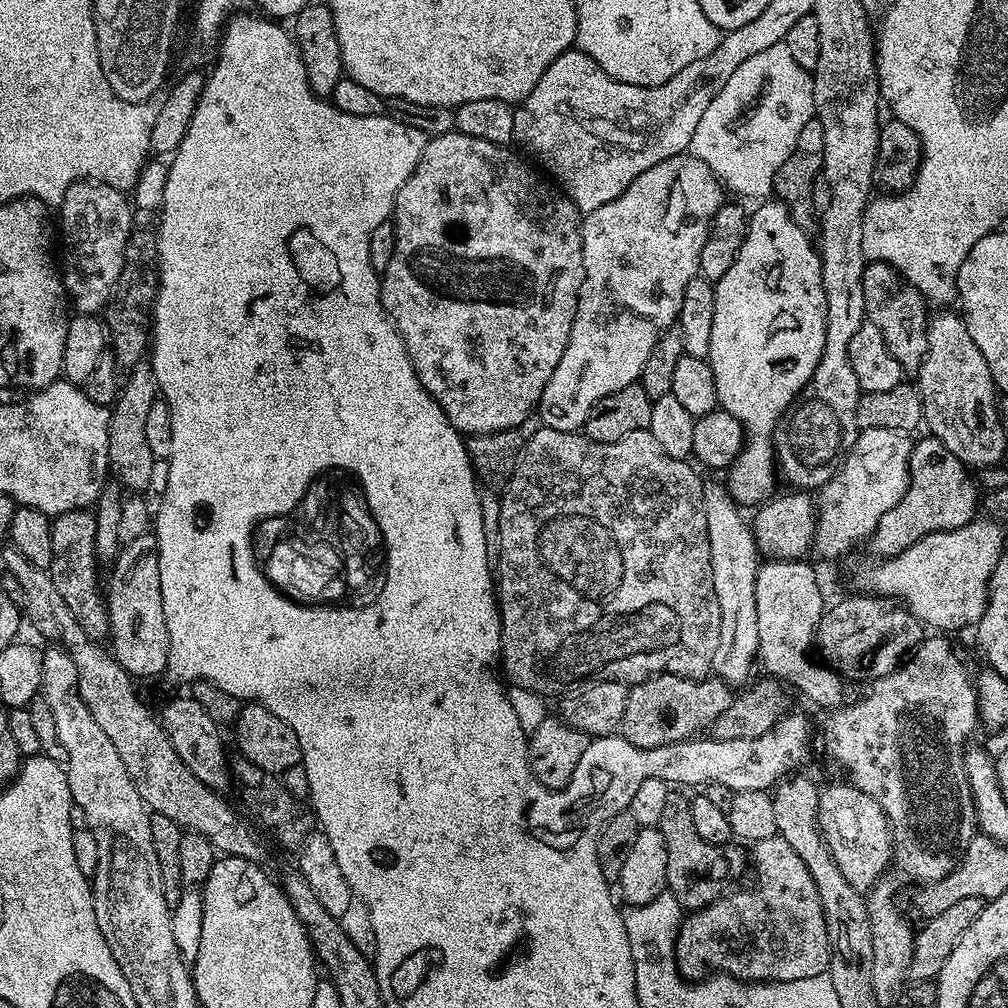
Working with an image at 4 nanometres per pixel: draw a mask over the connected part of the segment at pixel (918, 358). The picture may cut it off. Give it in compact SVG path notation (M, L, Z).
M881 260L865 263L862 294L866 298L864 315L867 323L878 326L878 330L882 330L882 338L886 338L886 346L890 346L890 354L898 358L904 369L919 369L928 349L930 311L928 312L929 305L924 295L913 284L908 283L899 272L893 270L889 264L883 264Z

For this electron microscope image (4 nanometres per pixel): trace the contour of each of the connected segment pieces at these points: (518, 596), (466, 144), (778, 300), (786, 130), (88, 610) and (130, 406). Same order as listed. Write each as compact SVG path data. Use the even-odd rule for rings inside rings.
M543 426L537 427L537 432L525 439L524 446L520 450L520 455L510 474L510 478L502 485L500 497L500 513L498 514L498 534L502 538L500 547L500 560L494 565L498 573L498 607L500 609L500 654L499 659L504 660L504 668L508 671L511 683L517 688L525 688L531 692L539 692L541 696L551 697L551 692L568 692L585 685L594 684L597 680L618 680L627 682L629 685L639 684L641 680L648 679L649 676L657 674L667 674L669 676L686 676L689 680L705 679L712 672L712 655L714 646L718 642L718 626L720 625L720 615L718 614L718 594L714 594L714 574L710 574L710 538L706 530L706 510L704 509L704 486L705 481L700 480L700 476L695 472L688 460L670 458L662 446L658 446L658 441L654 439L654 434L650 431L631 432L626 434L626 438L618 438L618 442L594 442L590 437L580 432L563 432Z
M455 130L431 137L422 150L422 158L418 158L418 166L414 166L414 174L410 174L410 178L406 178L406 186L398 190L394 213L394 258L390 258L390 266L386 266L380 276L380 301L406 346L422 386L434 398L434 402L442 406L448 421L468 436L519 429L519 424L531 412L533 415L537 411L542 390L546 390L546 382L550 382L550 374L554 374L554 366L562 362L562 354L570 342L570 330L574 326L578 294L584 277L580 233L582 213L559 187L549 183L539 171L536 173L526 161L519 160L512 150L511 147L491 144L482 138L470 138L470 134Z
M772 198L748 218L748 233L742 242L742 250L738 250L738 258L734 258L734 266L722 274L720 280L715 281L714 287L714 326L710 326L710 350L707 362L714 370L714 386L716 387L716 403L724 408L738 420L744 427L744 449L738 454L735 462L726 469L726 487L729 496L737 505L752 504L759 506L769 499L777 491L778 469L776 467L776 450L772 447L772 433L776 430L776 423L782 419L785 412L792 407L798 393L804 389L806 382L810 382L810 374L814 374L814 366L822 358L822 346L826 346L826 290L822 290L822 266L820 265L820 253L817 245L808 237L809 233L788 212L785 204Z
M784 43L769 46L767 50L758 50L754 58L746 58L746 62L742 62L742 66L738 66L738 70L734 70L734 74L726 78L726 86L718 90L718 98L714 98L714 102L706 106L706 114L702 114L698 121L698 130L694 130L691 155L706 162L706 166L710 166L717 180L729 193L737 192L740 196L764 196L760 198L771 197L774 192L774 178L782 162L790 158L798 142L798 133L810 119L813 79L813 73L809 69L794 62L790 50Z
M83 508L62 513L52 520L50 543L54 549L54 558L48 571L52 574L54 587L58 594L70 606L70 614L78 618L78 626L92 640L100 642L108 636L108 605L102 591L102 576L96 573L96 517L91 511ZM103 638L103 639L102 639Z
M140 361L129 371L128 376L130 378L125 379L110 413L109 469L125 489L128 487L132 492L144 492L154 476L154 463L156 463L156 457L147 445L147 414L158 399L159 388L154 378L151 361Z

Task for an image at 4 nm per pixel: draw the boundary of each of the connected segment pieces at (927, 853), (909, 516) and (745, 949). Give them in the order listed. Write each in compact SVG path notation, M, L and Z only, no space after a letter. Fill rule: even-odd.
M932 634L921 640L916 651L905 659L896 671L886 674L882 678L871 681L868 688L853 704L845 703L843 706L835 709L828 720L828 725L824 728L824 748L828 751L828 756L832 760L837 760L842 767L848 771L847 779L852 787L862 790L862 794L868 794L884 811L888 819L888 827L892 833L892 851L894 853L894 868L897 868L904 876L909 876L912 880L917 880L917 885L923 886L933 884L936 880L946 878L956 869L960 862L960 857L968 849L968 843L972 837L977 835L978 825L976 822L976 811L972 801L972 791L968 785L968 775L964 769L964 754L966 745L969 743L968 735L975 728L978 728L978 713L976 710L976 692L970 683L970 672L964 669L964 664L958 657L952 653L951 639L945 638L940 634Z
M924 434L912 446L906 494L898 506L894 506L894 510L882 514L882 522L878 522L872 531L870 545L872 544L873 557L897 556L902 550L914 546L914 542L926 538L926 534L966 526L978 516L976 492L978 493L978 485L968 465L954 458L954 454L946 450L937 436Z
M777 834L755 841L751 848L750 860L752 856L756 881L749 888L740 888L737 892L726 893L725 896L724 893L717 895L711 904L689 911L681 919L680 929L676 935L676 968L684 979L693 982L705 979L709 964L712 970L725 976L733 976L735 980L764 982L769 979L768 960L776 964L780 959L791 958L792 932L800 931L800 944L804 948L814 947L819 940L820 943L827 941L828 931L822 914L822 902L814 886L814 878L810 878L806 862L802 862L802 858L794 854L790 842L786 842Z

